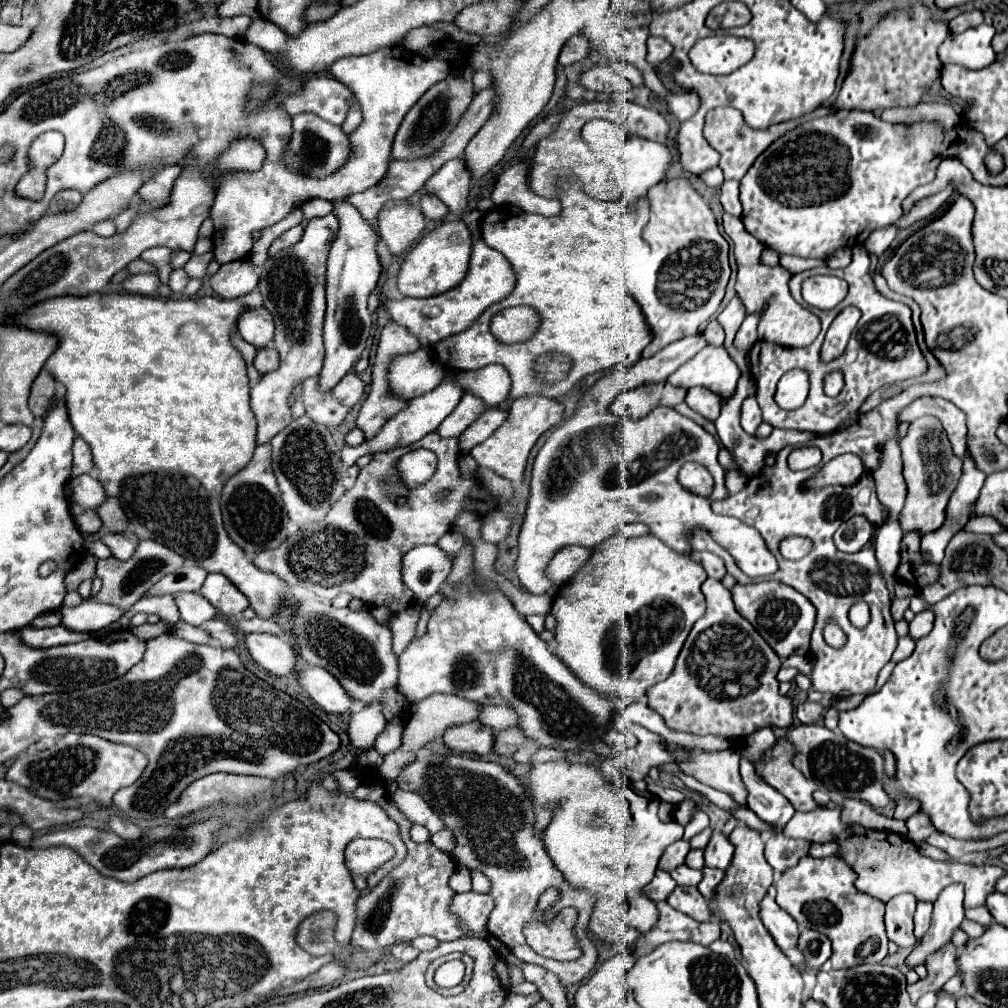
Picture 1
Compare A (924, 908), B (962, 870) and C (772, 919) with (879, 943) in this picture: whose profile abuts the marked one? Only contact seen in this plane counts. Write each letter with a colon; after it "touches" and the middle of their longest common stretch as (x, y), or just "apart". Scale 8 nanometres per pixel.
A: apart
B: touches (856, 879)
C: touches (786, 912)

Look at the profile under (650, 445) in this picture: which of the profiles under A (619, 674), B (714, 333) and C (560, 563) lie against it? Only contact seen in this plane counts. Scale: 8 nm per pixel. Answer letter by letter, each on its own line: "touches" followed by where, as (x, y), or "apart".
A: touches (667, 545)
B: touches (704, 337)
C: touches (555, 555)

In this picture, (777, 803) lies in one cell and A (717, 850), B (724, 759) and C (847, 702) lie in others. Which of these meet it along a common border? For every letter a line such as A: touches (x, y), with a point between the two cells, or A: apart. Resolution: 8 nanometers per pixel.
A: apart
B: touches (741, 781)
C: apart

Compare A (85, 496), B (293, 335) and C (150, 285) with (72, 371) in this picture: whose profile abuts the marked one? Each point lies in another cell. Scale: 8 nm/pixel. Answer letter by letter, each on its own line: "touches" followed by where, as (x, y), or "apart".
A: touches (103, 488)
B: touches (254, 415)
C: touches (143, 295)

